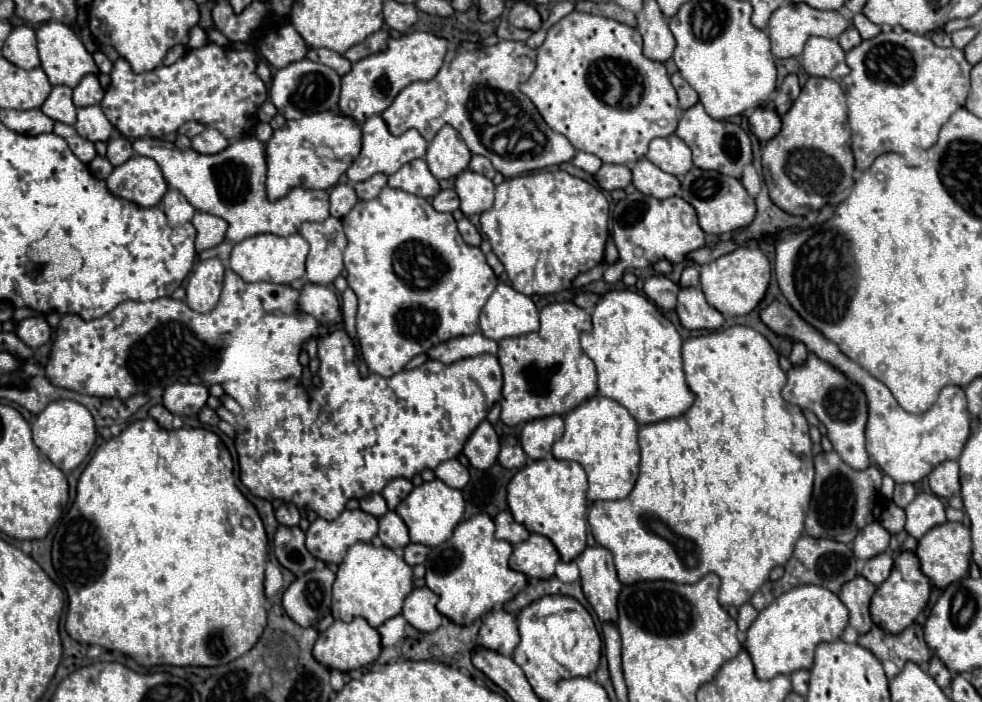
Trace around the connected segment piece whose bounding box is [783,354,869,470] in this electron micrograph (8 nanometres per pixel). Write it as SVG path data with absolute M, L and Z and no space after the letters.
M809 354L805 364L793 366L787 372L789 380L783 388L783 398L803 410L811 410L827 428L827 438L831 440L835 452L855 470L865 470L869 466L869 456L865 450L865 424L867 424L867 400L857 384L851 384L841 372L831 364Z

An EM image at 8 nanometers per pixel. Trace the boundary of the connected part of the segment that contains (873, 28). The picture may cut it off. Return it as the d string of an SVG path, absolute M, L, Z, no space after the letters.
M855 14L855 18L853 18L853 26L859 30L859 34L867 40L867 38L873 38L873 36L877 36L879 32L881 32L881 28L877 26L877 24L873 24L873 22L869 22L863 14Z

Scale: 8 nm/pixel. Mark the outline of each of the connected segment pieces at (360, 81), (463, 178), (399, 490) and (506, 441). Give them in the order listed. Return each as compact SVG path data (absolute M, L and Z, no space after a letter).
M407 32L397 38L389 38L385 50L355 62L351 70L341 78L341 96L337 112L341 116L357 120L359 124L365 122L369 116L383 114L407 84L417 80L431 80L441 68L445 52L447 40L437 38L429 32Z
M463 170L455 178L455 192L459 196L459 210L465 216L481 214L493 206L493 182L477 172Z
M395 478L395 480L391 480L385 488L383 488L383 498L387 500L387 506L389 506L389 510L395 510L395 506L409 494L413 490L413 484L411 484L411 480L407 480L407 478Z
M503 436L501 438L501 452L499 452L499 464L503 468L523 468L527 464L527 456L515 436Z

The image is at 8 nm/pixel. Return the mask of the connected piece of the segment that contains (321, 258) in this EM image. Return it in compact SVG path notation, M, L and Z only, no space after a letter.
M327 218L325 222L305 222L299 234L309 242L307 278L313 284L333 284L343 272L343 250L347 238L341 220Z

